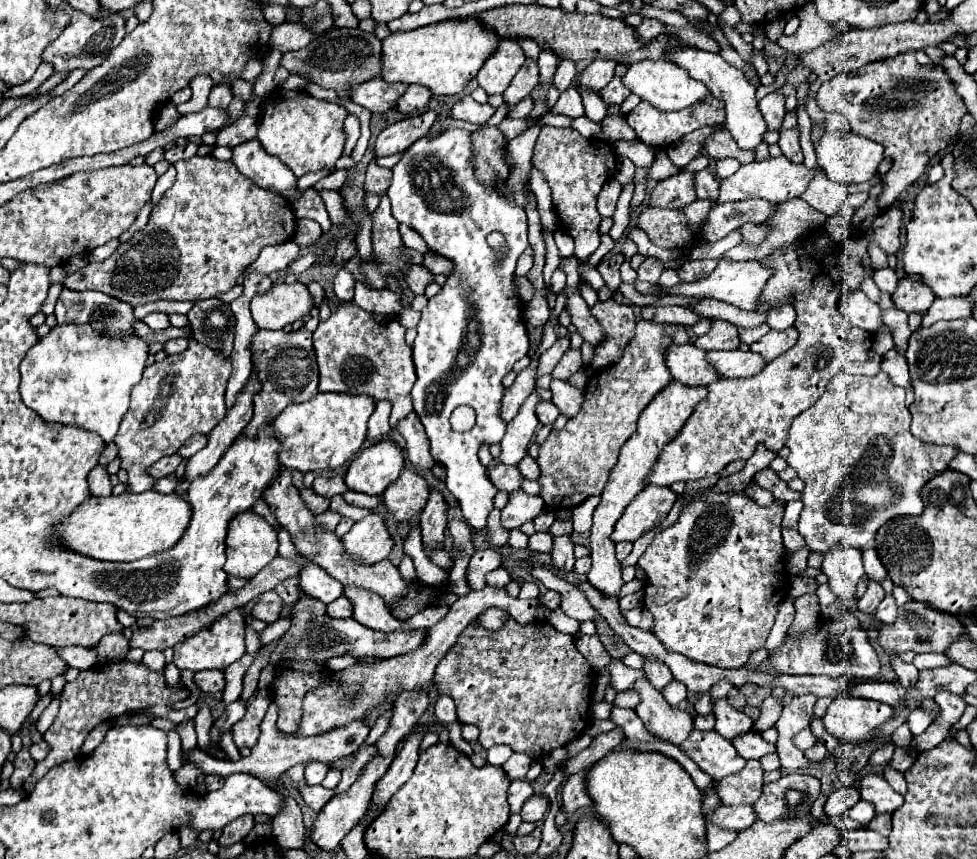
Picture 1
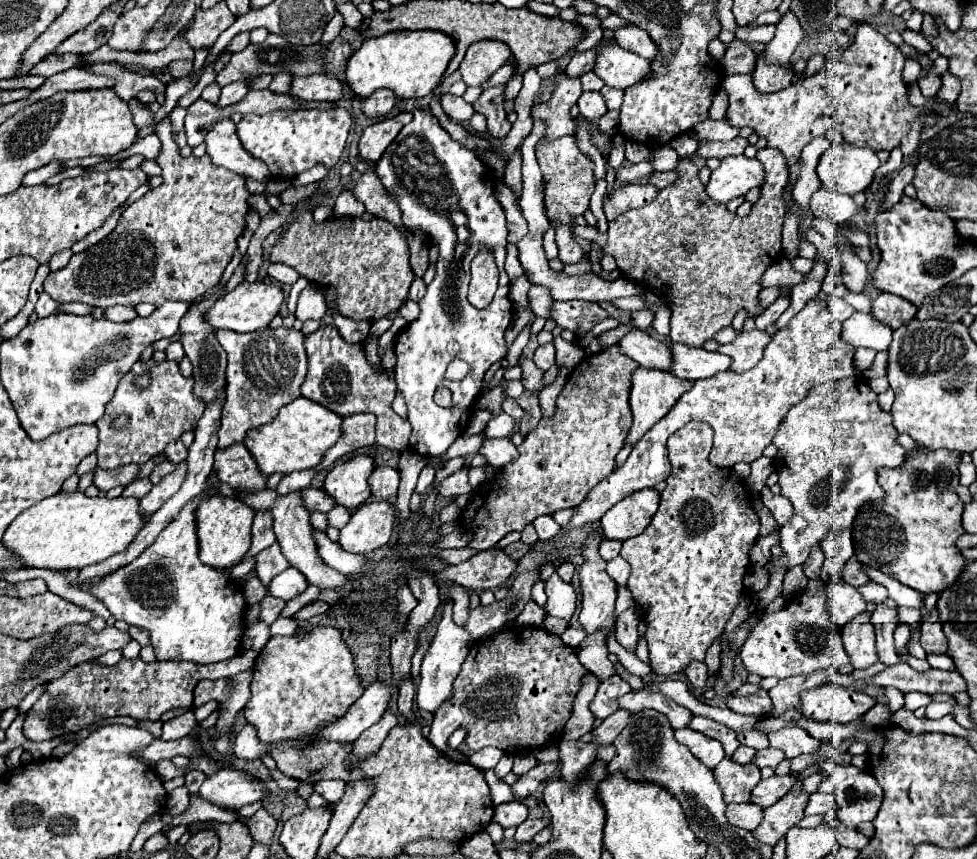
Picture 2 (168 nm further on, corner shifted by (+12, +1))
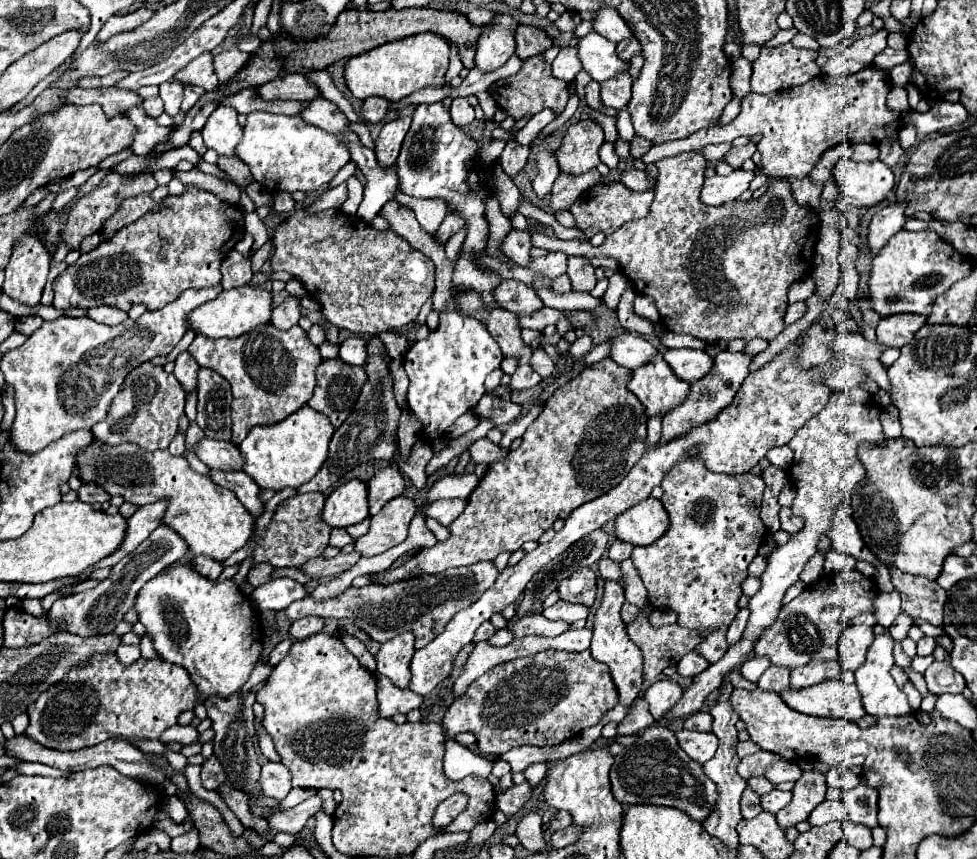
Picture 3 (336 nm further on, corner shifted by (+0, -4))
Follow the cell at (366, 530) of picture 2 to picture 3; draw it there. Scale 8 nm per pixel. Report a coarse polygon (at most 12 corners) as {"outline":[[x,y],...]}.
{"outline":[[400,495],[370,517],[356,551],[372,557],[402,543],[416,503]]}

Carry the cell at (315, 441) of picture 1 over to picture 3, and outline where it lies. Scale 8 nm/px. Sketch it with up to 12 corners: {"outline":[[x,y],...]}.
{"outline":[[308,405],[240,443],[260,489],[300,487],[334,427]]}

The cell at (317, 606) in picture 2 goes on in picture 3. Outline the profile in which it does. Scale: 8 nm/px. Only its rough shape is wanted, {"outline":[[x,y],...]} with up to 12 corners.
{"outline":[[304,617],[290,625],[294,639],[320,633],[324,619]]}

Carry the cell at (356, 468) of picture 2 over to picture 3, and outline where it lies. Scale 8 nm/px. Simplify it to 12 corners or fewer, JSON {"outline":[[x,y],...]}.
{"outline":[[352,479],[324,503],[330,527],[350,527],[368,517],[366,483]]}

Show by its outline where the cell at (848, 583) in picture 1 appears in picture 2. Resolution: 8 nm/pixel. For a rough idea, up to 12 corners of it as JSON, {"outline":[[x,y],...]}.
{"outline":[[844,580],[828,584],[830,620],[838,626],[866,610],[860,592]]}

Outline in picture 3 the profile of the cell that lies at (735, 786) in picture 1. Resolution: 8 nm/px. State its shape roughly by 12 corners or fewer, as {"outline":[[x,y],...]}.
{"outline":[[744,789],[740,813],[752,819],[762,811],[760,795]]}

